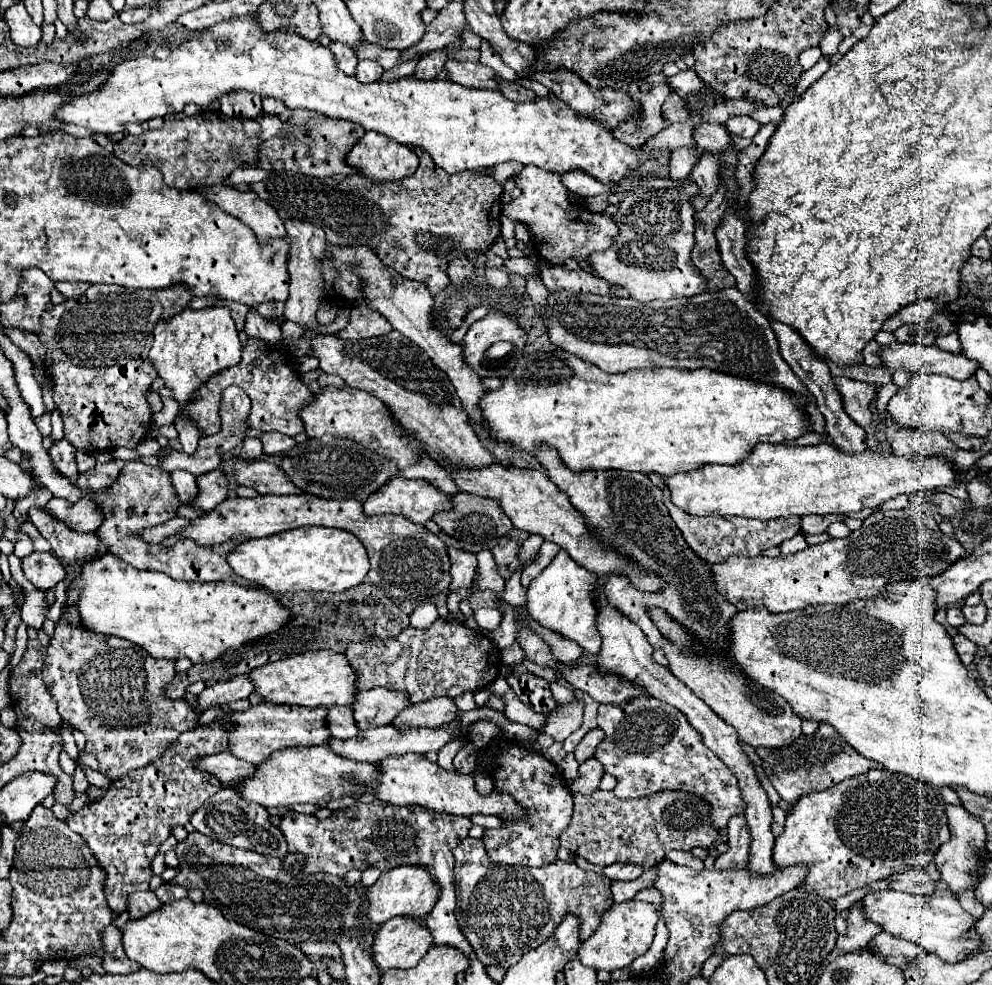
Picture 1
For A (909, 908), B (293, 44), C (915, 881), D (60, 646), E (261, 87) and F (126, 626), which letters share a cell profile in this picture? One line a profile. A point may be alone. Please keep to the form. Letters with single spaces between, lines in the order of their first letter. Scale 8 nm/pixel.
A
B E
C
D
F

